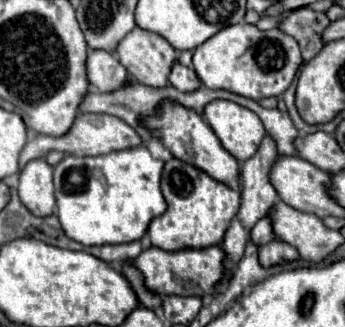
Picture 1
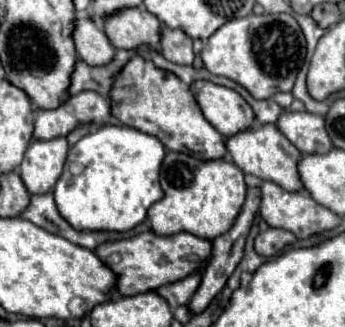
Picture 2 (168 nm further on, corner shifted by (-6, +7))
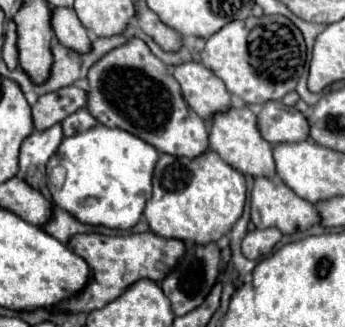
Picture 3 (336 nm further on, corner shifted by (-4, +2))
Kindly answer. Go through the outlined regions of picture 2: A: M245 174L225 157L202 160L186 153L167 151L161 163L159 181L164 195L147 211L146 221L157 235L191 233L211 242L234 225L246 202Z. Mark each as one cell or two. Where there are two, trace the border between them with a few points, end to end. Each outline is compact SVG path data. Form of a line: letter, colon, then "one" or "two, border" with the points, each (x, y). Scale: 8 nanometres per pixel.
A: one

